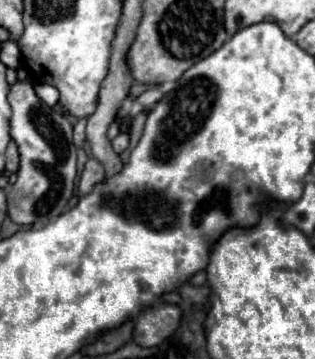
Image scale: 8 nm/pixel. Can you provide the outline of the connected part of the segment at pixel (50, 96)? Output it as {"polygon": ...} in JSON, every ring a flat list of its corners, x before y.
{"polygon":[[36,85,36,91,38,91,38,95,40,95,40,99,44,101,44,103,48,103,50,107,54,107,56,103,58,103,58,97,60,97,60,93,58,93,58,89,54,87,54,85]]}

